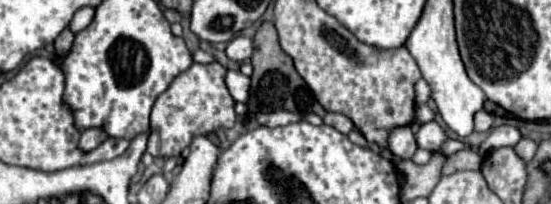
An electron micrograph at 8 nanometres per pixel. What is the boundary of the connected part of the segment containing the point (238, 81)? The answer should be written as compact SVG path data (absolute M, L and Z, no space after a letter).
M229 70L225 74L225 82L235 102L247 102L249 88L251 88L251 80L247 76L243 76L239 70Z

